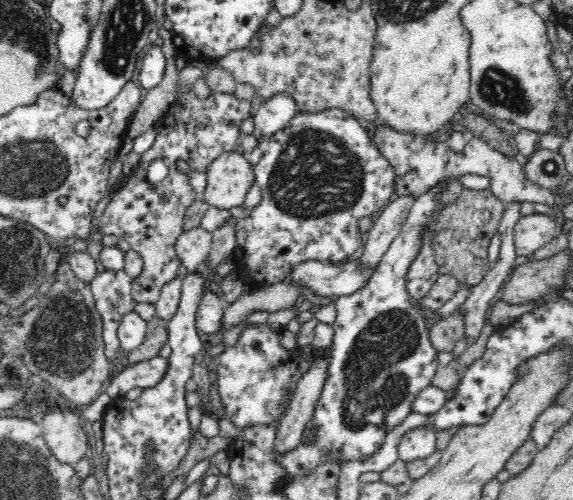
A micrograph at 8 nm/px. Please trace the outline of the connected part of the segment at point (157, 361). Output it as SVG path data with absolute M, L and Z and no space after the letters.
M153 357L143 362L130 364L119 374L109 378L109 384L103 391L110 397L122 397L131 388L151 388L155 386L167 372L167 359Z

